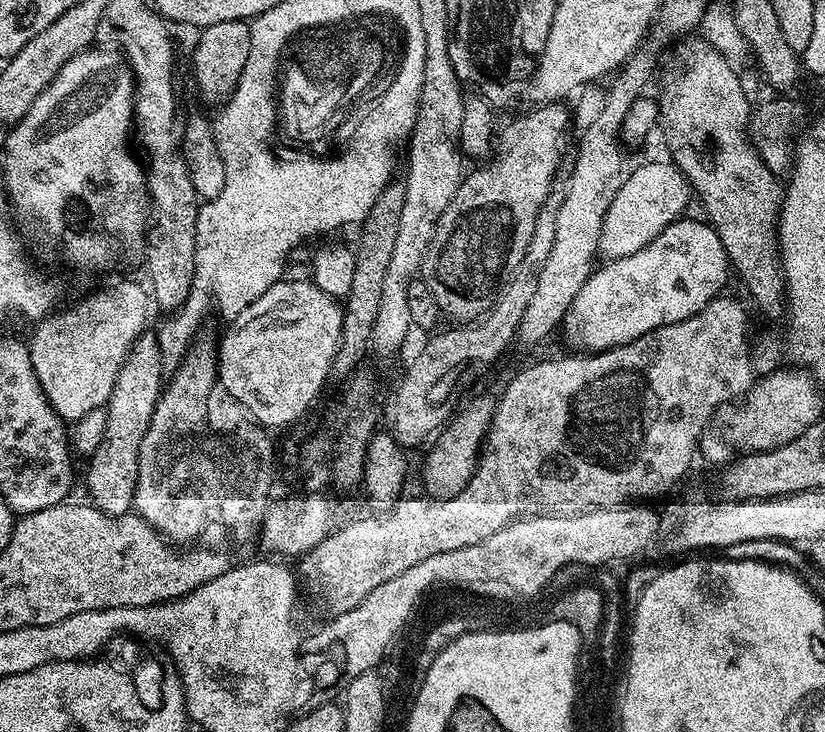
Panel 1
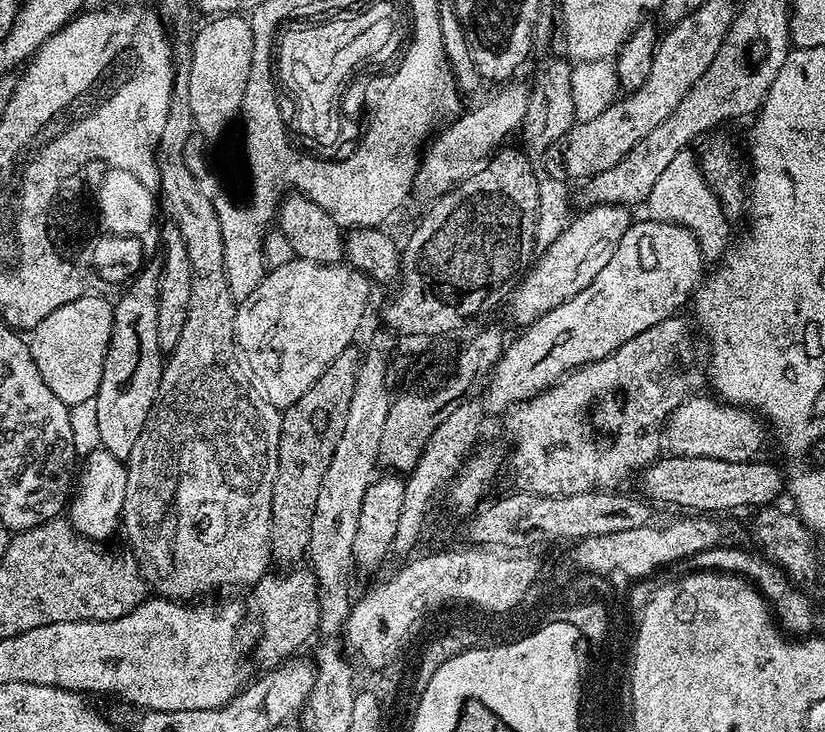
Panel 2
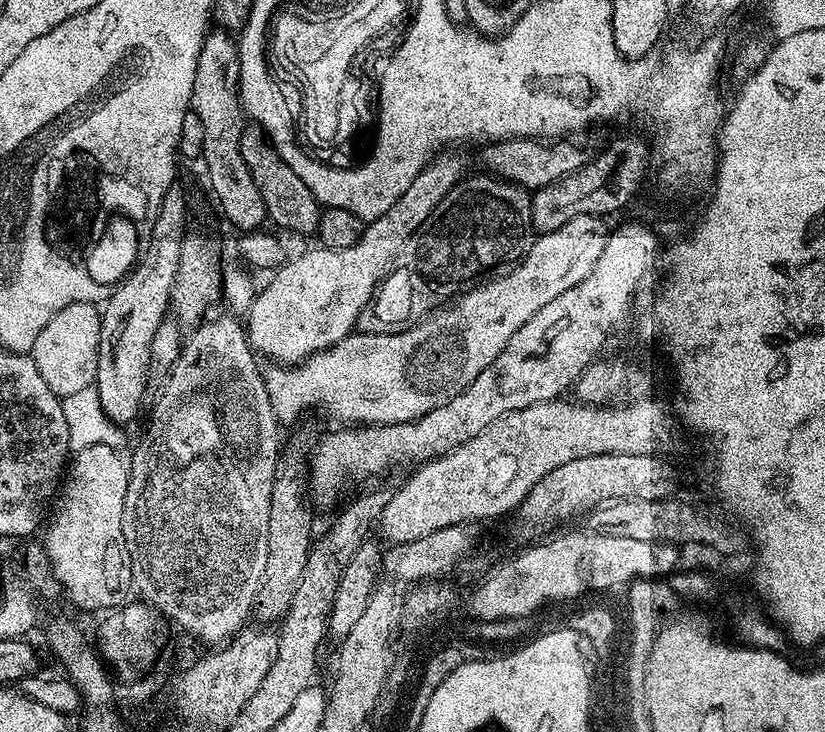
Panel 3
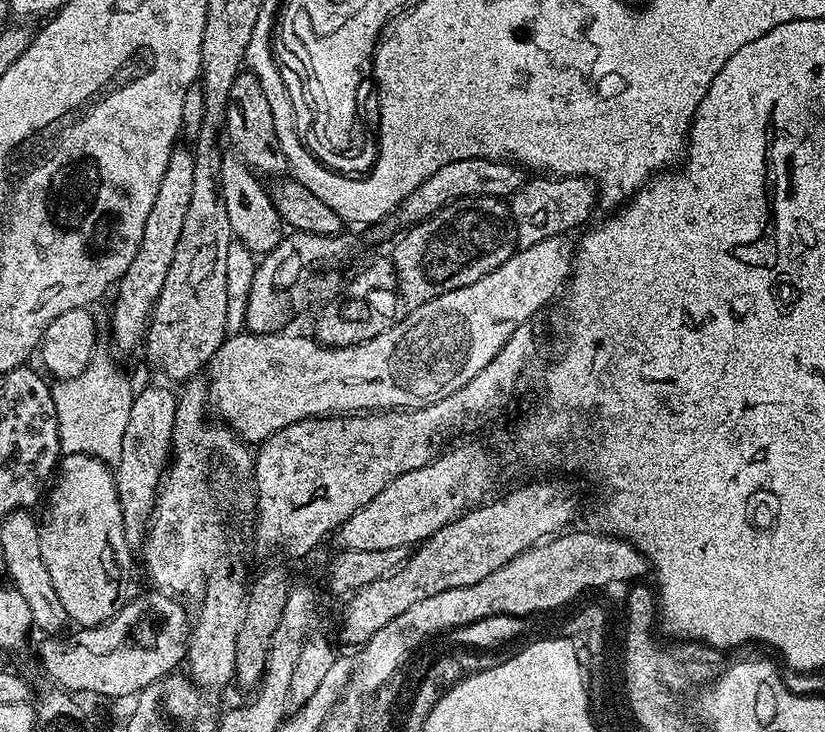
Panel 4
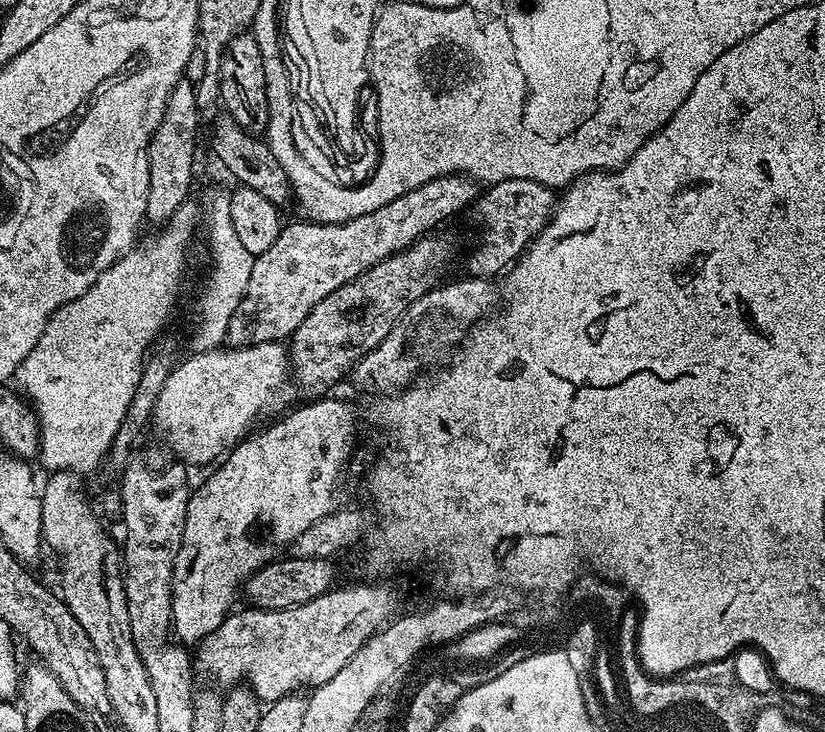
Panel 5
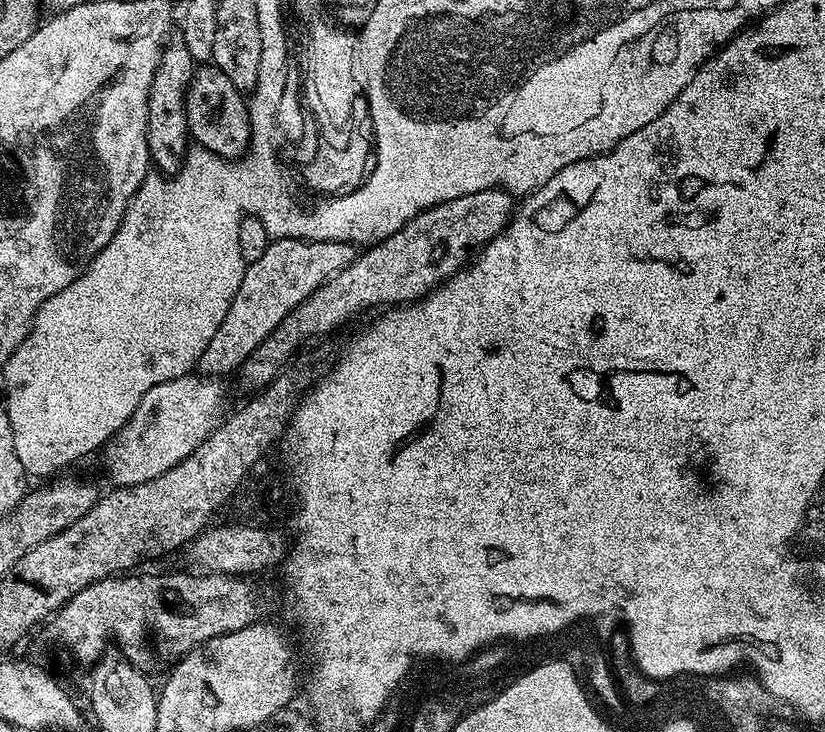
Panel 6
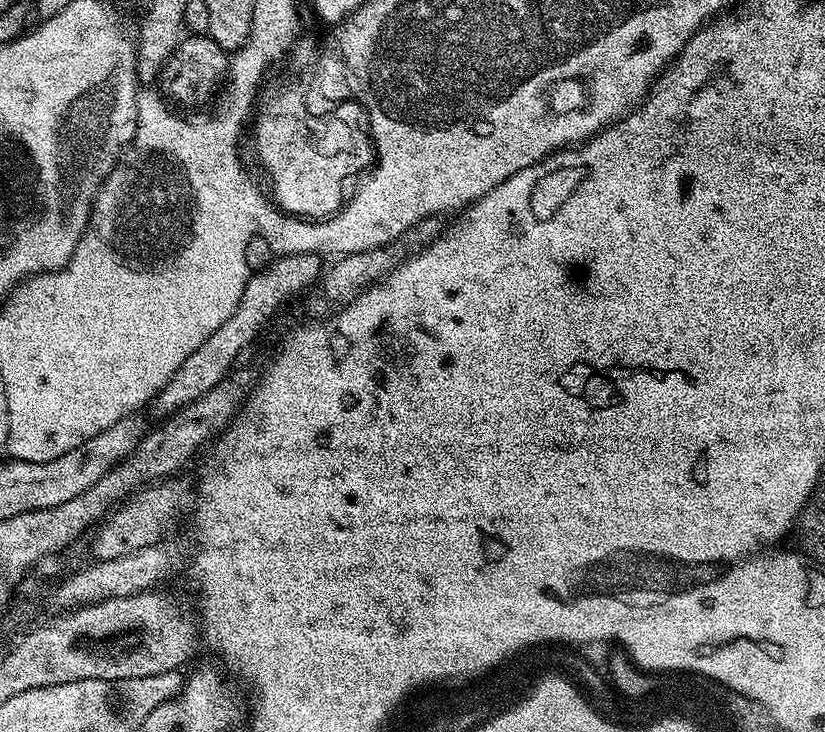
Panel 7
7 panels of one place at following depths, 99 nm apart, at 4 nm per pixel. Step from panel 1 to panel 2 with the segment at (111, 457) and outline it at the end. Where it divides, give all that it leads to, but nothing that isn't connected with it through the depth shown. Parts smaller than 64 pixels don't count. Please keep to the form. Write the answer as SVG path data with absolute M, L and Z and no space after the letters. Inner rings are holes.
M145 263L135 279L119 293L120 301L115 301L112 310L112 333L95 402L100 448L123 462L127 461L130 450L134 450L134 442L138 442L138 434L142 434L146 426L166 363L165 353L158 346L159 281L160 264Z

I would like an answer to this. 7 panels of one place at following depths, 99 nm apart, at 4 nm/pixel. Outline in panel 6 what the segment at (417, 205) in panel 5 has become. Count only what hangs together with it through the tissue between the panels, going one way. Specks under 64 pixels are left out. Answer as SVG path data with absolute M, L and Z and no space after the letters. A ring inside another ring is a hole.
M273 239L262 254L262 258L251 261L245 267L240 289L230 302L230 310L226 318L222 318L222 326L218 326L214 338L210 338L206 350L202 350L202 358L198 365L199 371L209 378L225 378L224 376L230 375L235 368L236 371L243 369L245 362L254 354L254 350L258 350L258 346L262 346L262 342L266 342L266 338L274 334L278 322L282 322L282 318L286 318L290 310L306 302L306 298L314 294L314 290L321 288L330 277L338 274L351 260L356 259L357 255L357 249L353 245L342 242Z

